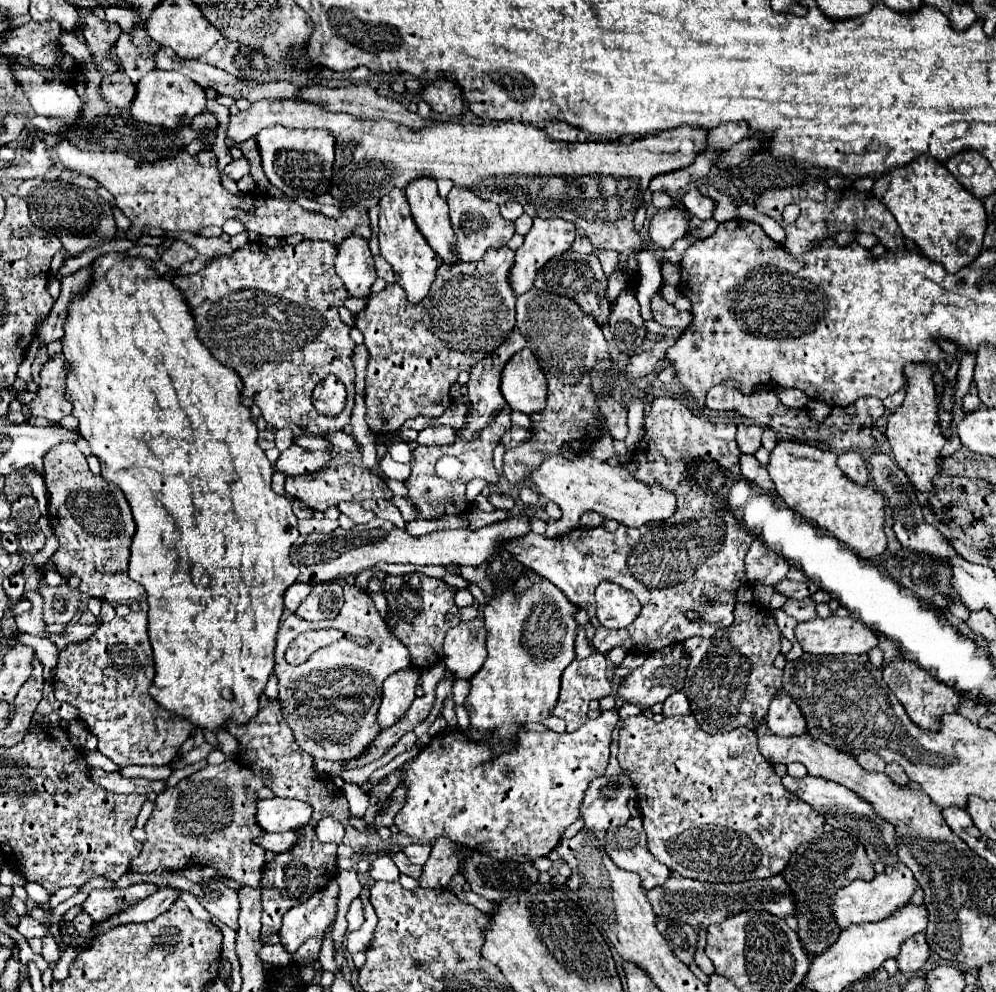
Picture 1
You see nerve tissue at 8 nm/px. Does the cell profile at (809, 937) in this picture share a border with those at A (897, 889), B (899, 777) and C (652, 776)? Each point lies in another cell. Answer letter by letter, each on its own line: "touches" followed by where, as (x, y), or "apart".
A: touches (836, 892)
B: apart
C: touches (797, 848)

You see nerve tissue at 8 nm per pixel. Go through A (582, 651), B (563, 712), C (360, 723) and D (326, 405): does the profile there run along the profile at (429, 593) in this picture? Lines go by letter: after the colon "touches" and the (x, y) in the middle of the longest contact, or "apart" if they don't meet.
A: apart
B: apart
C: touches (398, 640)
D: apart

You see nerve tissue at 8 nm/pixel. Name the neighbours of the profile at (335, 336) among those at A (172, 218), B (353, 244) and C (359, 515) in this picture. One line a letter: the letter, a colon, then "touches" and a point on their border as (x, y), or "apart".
A: touches (321, 239)
B: touches (338, 274)
C: apart

